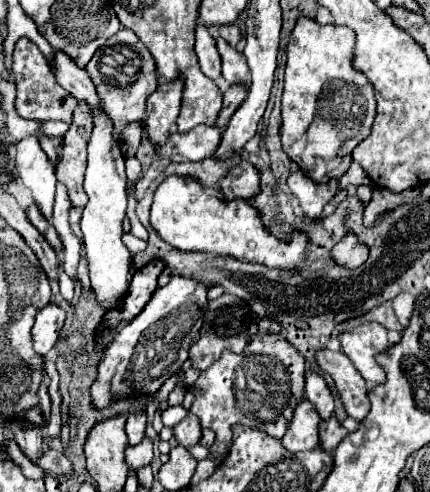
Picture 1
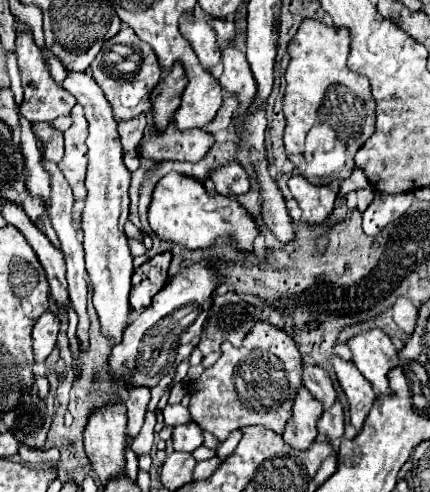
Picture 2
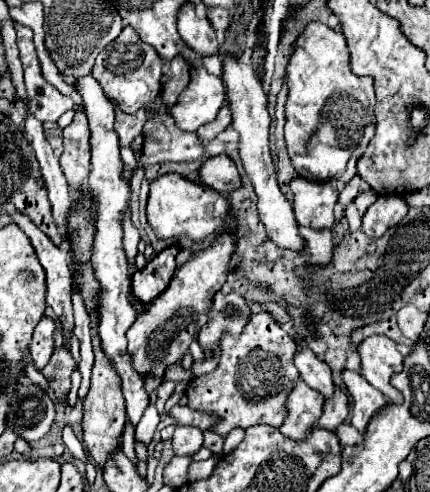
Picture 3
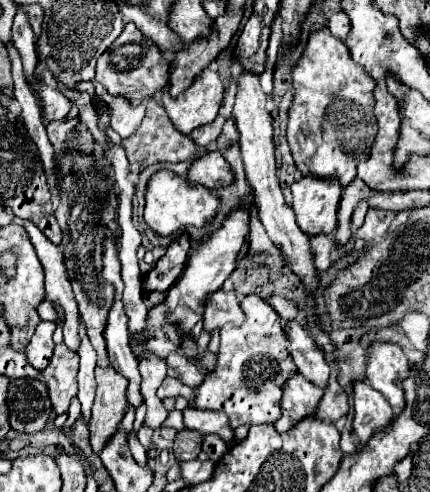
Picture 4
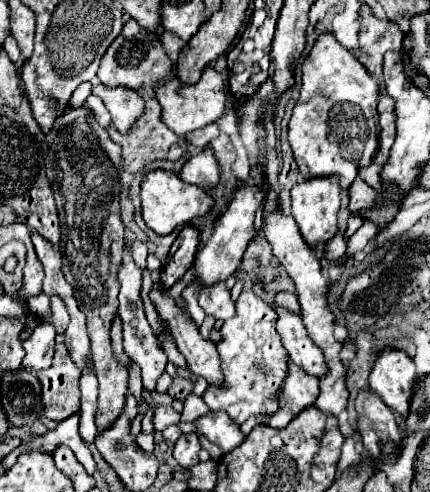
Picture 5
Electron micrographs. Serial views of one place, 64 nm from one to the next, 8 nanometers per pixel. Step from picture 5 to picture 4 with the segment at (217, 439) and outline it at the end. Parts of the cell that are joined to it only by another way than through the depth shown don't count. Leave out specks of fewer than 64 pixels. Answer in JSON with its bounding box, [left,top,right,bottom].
[184,408,234,442]

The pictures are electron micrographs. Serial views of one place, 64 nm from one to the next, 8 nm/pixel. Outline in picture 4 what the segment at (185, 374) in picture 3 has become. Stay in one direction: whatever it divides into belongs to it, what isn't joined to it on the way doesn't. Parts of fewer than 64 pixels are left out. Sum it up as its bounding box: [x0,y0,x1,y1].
[167,351,205,388]

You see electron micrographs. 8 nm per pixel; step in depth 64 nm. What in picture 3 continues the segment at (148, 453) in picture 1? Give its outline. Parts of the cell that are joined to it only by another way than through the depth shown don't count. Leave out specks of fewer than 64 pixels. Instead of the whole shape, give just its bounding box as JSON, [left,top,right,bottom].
[136,406,160,446]

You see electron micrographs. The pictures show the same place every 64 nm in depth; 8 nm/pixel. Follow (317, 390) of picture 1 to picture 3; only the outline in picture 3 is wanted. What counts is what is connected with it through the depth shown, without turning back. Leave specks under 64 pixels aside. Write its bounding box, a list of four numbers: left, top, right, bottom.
[294,348,334,398]

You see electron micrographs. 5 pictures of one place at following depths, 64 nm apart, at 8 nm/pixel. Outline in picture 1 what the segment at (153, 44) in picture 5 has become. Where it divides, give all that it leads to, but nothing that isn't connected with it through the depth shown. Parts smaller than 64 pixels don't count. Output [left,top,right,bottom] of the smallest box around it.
[86,28,158,138]

